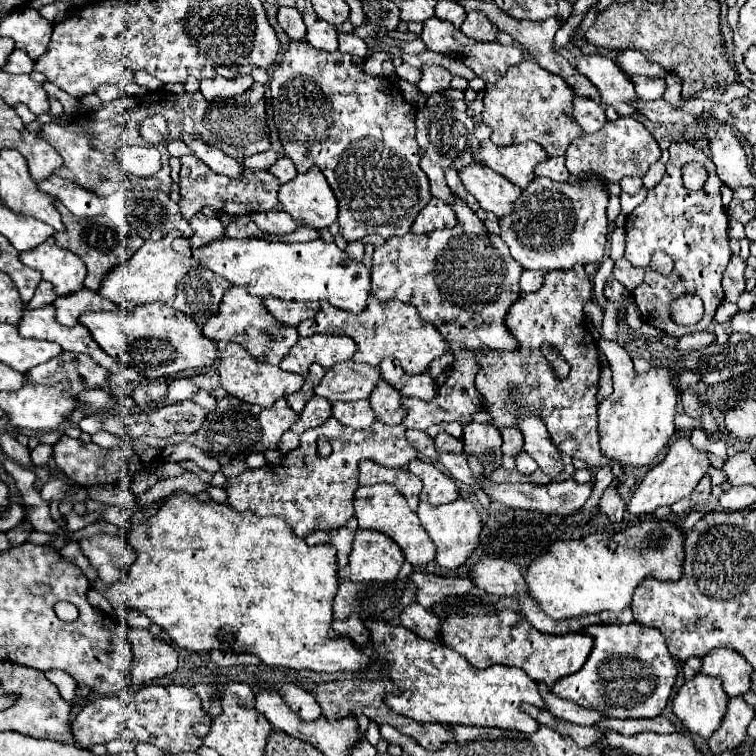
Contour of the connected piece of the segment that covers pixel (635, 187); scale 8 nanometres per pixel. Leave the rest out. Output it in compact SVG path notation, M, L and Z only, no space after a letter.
M623 177L621 179L621 189L625 191L625 193L637 193L641 187L643 187L643 179L641 177Z

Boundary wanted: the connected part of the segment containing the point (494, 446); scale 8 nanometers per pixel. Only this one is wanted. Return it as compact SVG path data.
M489 423L463 427L463 453L475 455L485 471L501 467L501 433Z

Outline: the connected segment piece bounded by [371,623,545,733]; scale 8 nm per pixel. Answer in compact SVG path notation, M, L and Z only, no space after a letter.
M385 623L383 641L371 635L375 651L389 663L389 677L399 687L397 693L387 693L385 703L405 717L421 723L443 723L443 725L477 725L477 727L501 727L533 733L539 723L519 709L521 701L535 703L545 709L539 697L537 683L527 677L521 669L509 665L489 665L487 669L475 669L441 641L427 641L417 637L403 625Z

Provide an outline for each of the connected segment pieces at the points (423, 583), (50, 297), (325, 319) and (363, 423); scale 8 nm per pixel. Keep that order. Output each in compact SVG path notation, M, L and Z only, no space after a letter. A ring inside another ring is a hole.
M409 573L407 581L415 585L415 601L425 609L431 609L435 603L443 603L445 597L457 593L469 593L473 583L467 577L441 577L429 573Z
M41 281L33 299L27 303L27 307L41 307L41 305L51 305L55 301L55 293L53 293L53 285L49 285L49 281Z
M373 293L369 295L369 305L361 313L351 313L345 309L337 309L329 305L327 301L321 301L321 309L313 319L301 321L297 325L297 331L301 337L309 337L315 333L329 333L329 335L347 335L357 343L357 353L355 361L357 363L367 363L377 367L383 357L393 357L401 363L405 373L423 373L427 365L435 359L441 357L449 347L437 333L433 325L425 325L417 313L417 309L409 303L403 303L399 299L391 301L379 301Z
M355 401L355 403L333 403L333 417L347 427L353 429L367 429L375 421L375 413L369 401Z

